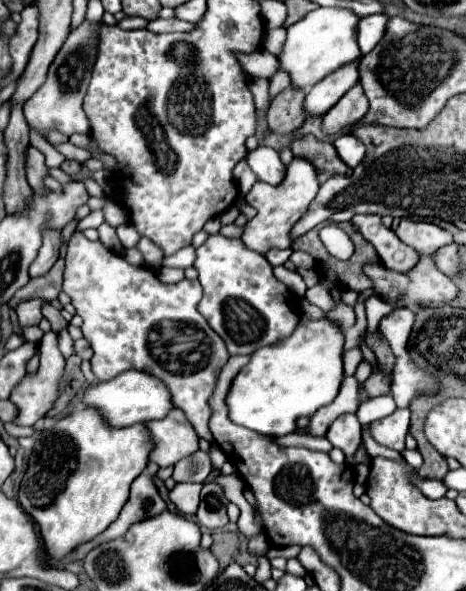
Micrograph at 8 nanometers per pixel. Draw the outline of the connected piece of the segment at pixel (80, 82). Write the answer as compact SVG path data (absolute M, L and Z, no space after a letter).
M83 20L75 30L69 32L65 44L57 52L53 64L49 66L49 74L45 84L27 100L25 118L27 124L33 126L39 134L57 128L63 134L89 134L91 126L83 112L83 96L87 92L91 70L97 60L97 44L99 44L99 28L103 22Z

